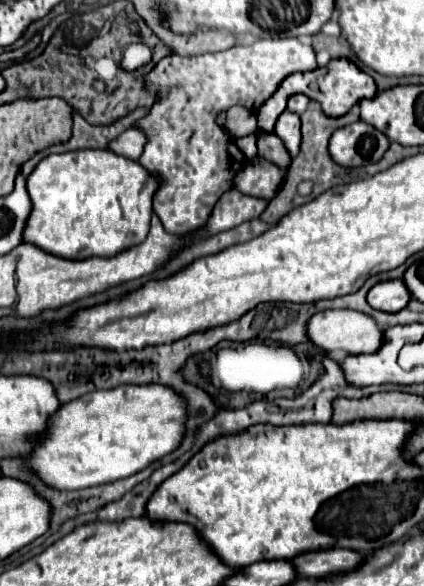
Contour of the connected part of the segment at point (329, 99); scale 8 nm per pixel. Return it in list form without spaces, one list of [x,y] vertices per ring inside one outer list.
[[[340,57],[340,59],[332,59],[326,67],[318,67],[314,71],[306,71],[306,73],[296,73],[290,75],[276,93],[268,99],[257,112],[257,128],[267,133],[273,132],[274,125],[279,115],[285,110],[285,103],[288,98],[296,93],[304,93],[310,99],[316,99],[322,105],[322,111],[328,117],[340,117],[346,115],[360,99],[370,99],[376,95],[376,83],[374,79],[364,73],[362,69],[358,69],[352,61]]]

